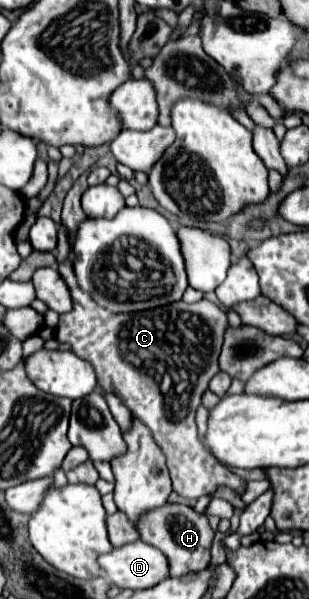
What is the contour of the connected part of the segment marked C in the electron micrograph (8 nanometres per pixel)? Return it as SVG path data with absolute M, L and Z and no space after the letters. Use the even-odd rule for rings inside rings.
M73 260L59 264L59 274L71 290L73 310L59 314L55 338L67 344L71 352L89 360L97 372L97 388L103 394L115 394L153 434L153 440L167 456L173 490L185 498L213 498L221 486L237 492L241 498L247 480L231 472L215 460L213 454L199 442L195 426L195 410L209 380L219 372L217 358L223 344L223 330L227 328L225 312L209 302L199 300L187 304L183 300L141 312L115 314L101 308L89 294L85 294L73 270ZM167 370L167 392L161 390L161 376Z

